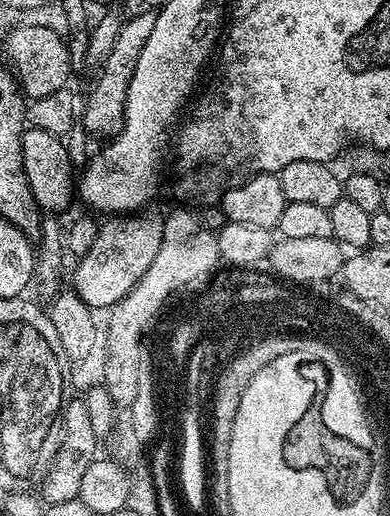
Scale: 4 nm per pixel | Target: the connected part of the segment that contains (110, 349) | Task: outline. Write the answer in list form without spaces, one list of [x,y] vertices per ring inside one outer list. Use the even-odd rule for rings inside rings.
[[[174,210],[171,214],[167,213],[165,219],[164,241],[160,244],[160,252],[156,252],[156,260],[152,260],[152,268],[148,268],[148,272],[144,272],[144,276],[140,276],[140,280],[132,288],[132,292],[128,292],[128,296],[124,296],[124,300],[120,300],[109,311],[110,331],[104,334],[104,342],[106,338],[106,379],[104,382],[114,403],[118,400],[127,400],[134,395],[135,375],[138,374],[136,367],[138,366],[139,335],[142,334],[143,326],[150,322],[151,314],[158,309],[162,298],[177,286],[213,275],[216,271],[214,269],[220,266],[217,237],[202,226],[202,221],[197,213],[189,214],[186,210]]]

